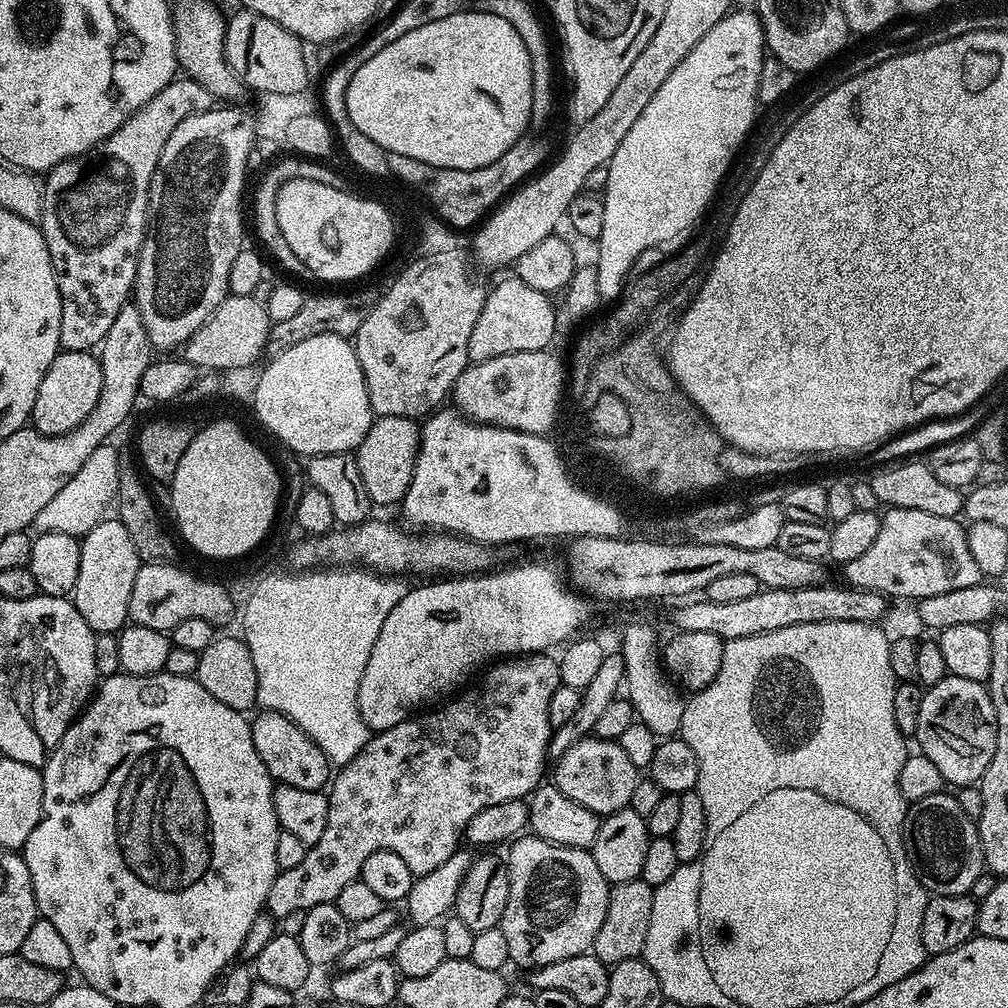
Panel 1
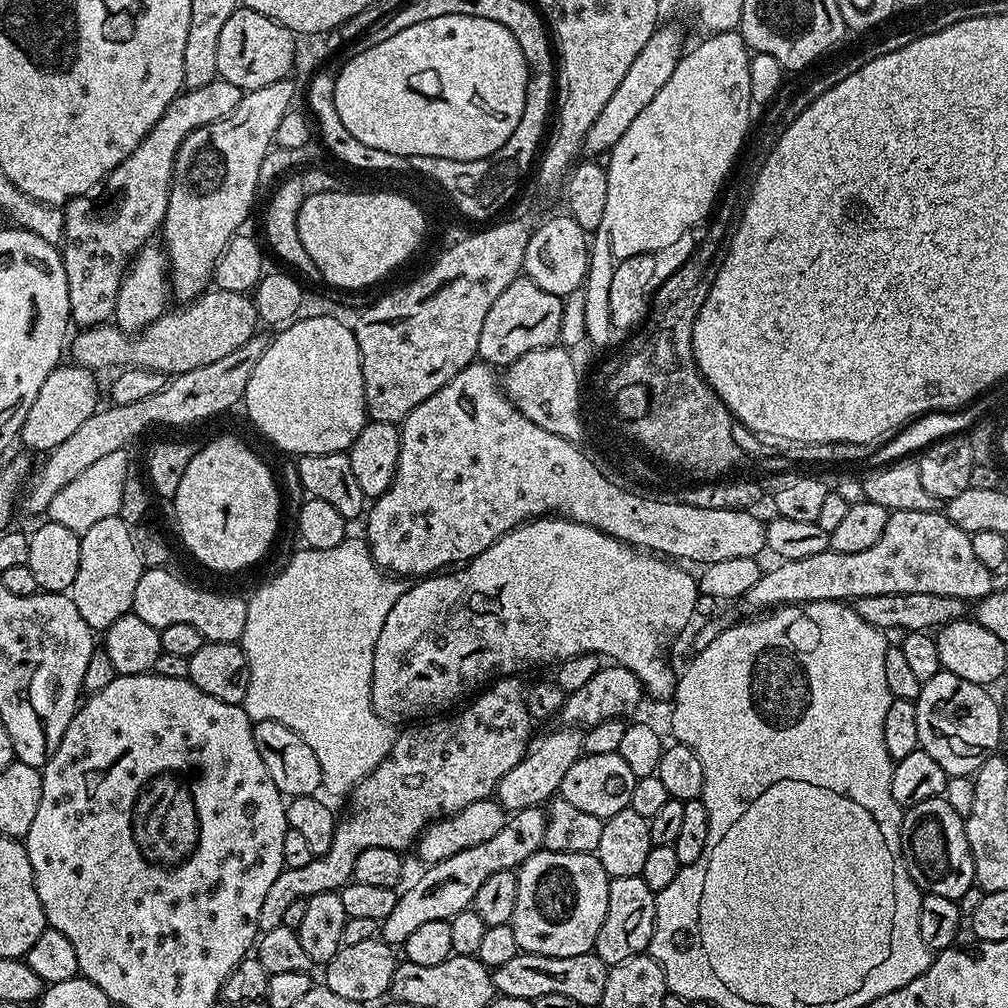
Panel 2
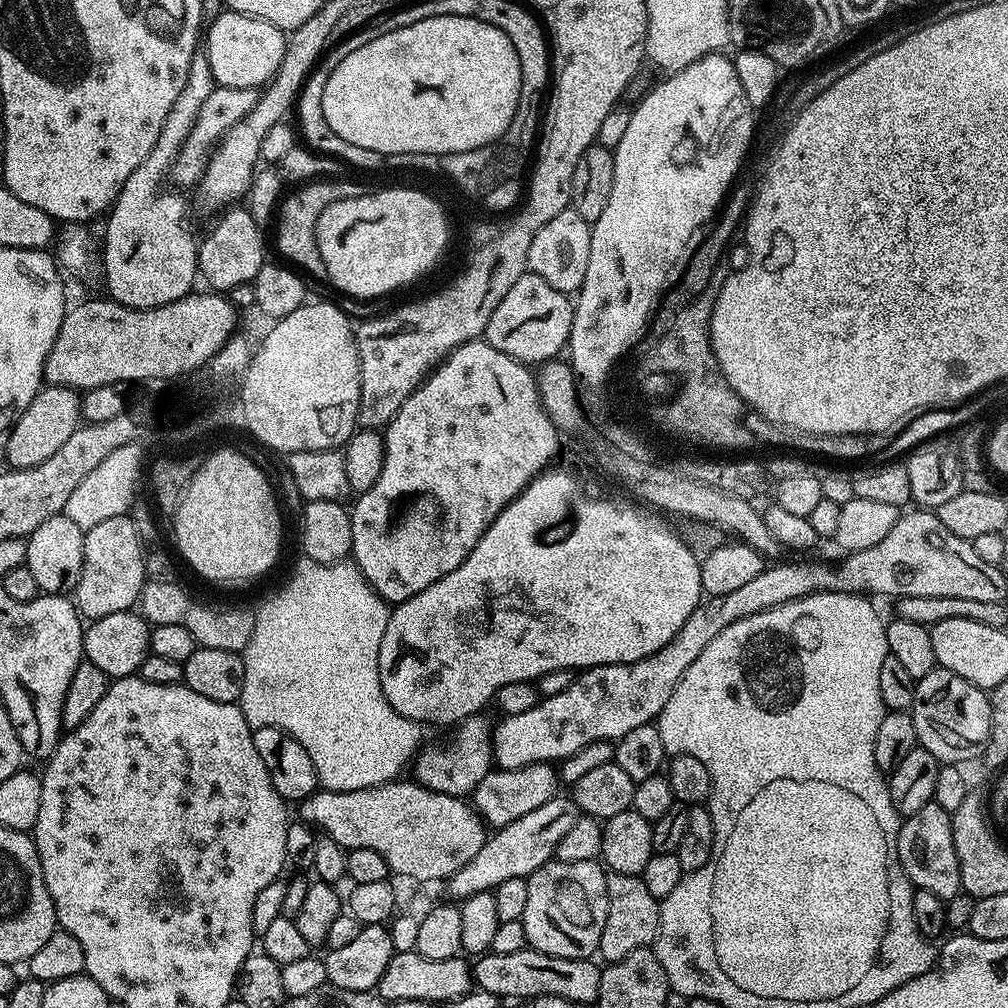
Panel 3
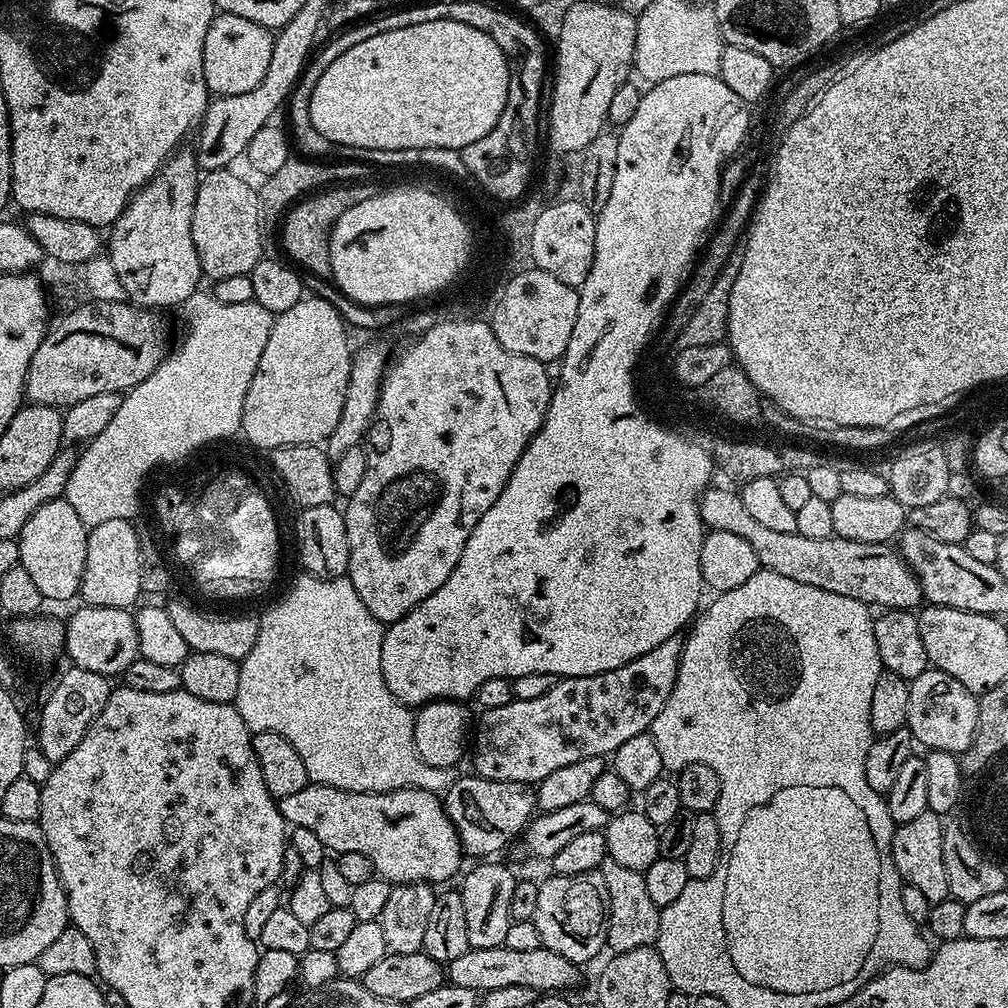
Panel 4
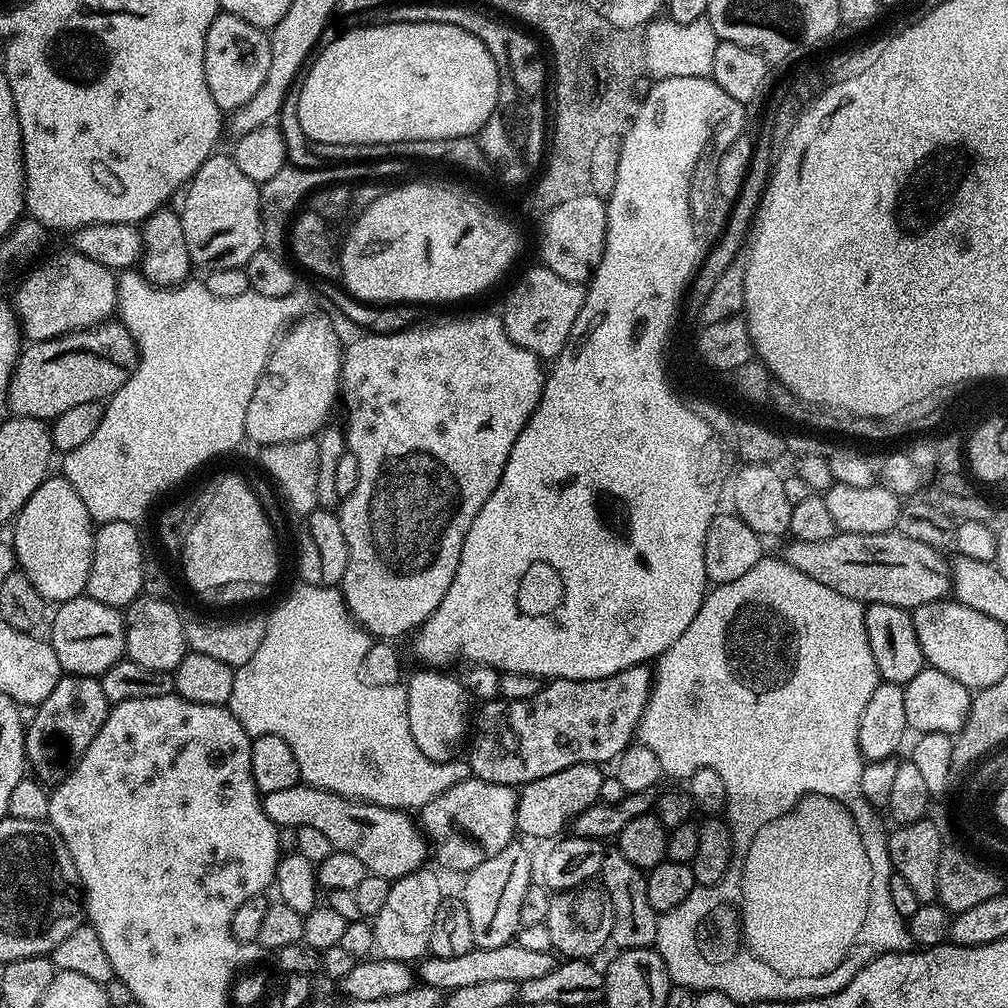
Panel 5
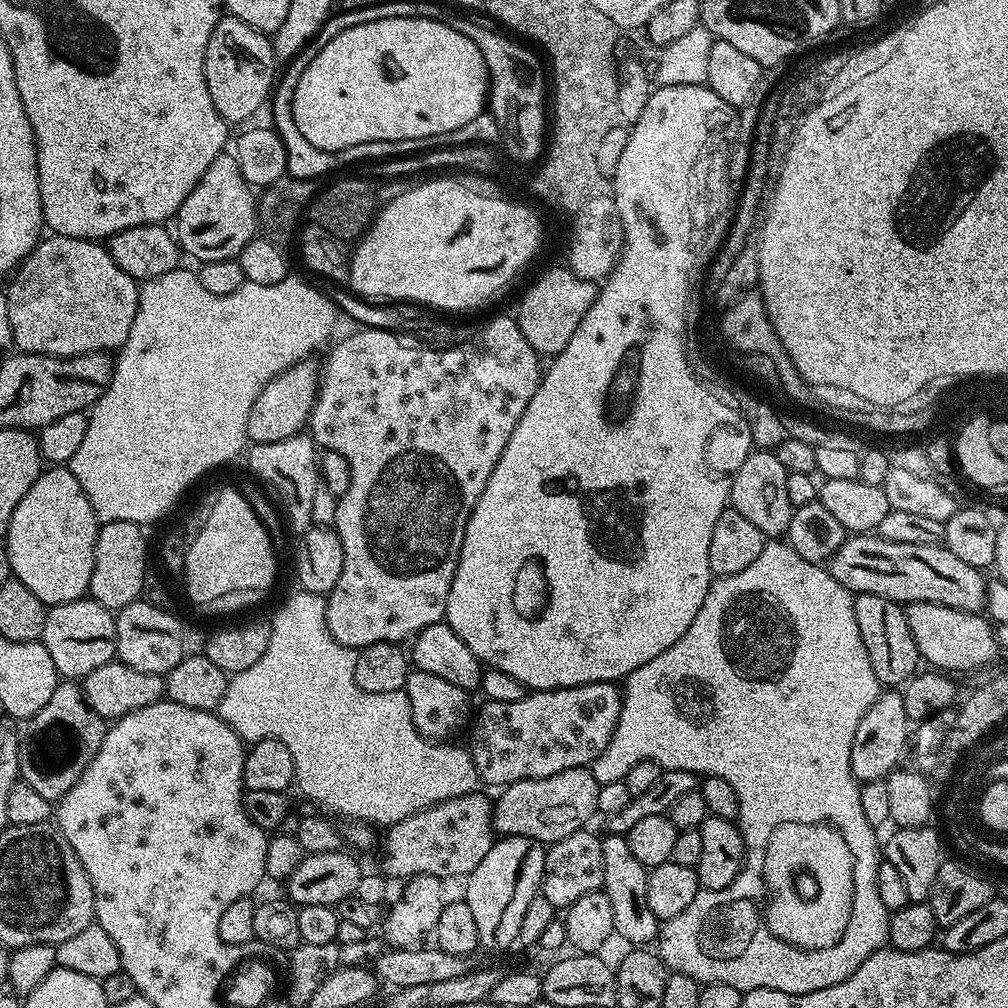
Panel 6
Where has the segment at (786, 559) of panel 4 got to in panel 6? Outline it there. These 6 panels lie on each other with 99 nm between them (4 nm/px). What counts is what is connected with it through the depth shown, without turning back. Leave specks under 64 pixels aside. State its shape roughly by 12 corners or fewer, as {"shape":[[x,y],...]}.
{"shape":[[852,534],[826,564],[853,594],[980,612],[988,580],[943,543]]}

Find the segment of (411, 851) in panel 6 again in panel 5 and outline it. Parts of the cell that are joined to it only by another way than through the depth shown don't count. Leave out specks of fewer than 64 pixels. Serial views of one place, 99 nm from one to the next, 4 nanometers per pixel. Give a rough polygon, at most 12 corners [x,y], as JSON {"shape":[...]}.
{"shape":[[469,778],[418,812],[431,855],[473,872],[517,835],[518,792]]}

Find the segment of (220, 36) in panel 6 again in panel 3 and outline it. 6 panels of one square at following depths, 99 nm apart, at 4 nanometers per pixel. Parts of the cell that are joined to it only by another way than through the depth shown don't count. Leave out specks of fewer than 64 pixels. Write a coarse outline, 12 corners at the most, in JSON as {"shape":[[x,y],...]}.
{"shape":[[227,10],[206,30],[217,85],[259,89],[285,29]]}

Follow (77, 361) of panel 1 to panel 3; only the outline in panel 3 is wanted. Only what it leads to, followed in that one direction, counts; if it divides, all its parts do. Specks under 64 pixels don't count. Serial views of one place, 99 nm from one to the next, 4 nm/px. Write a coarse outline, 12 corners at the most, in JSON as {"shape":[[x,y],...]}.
{"shape":[[41,387],[6,442],[7,467],[51,458],[82,423],[81,393]]}

